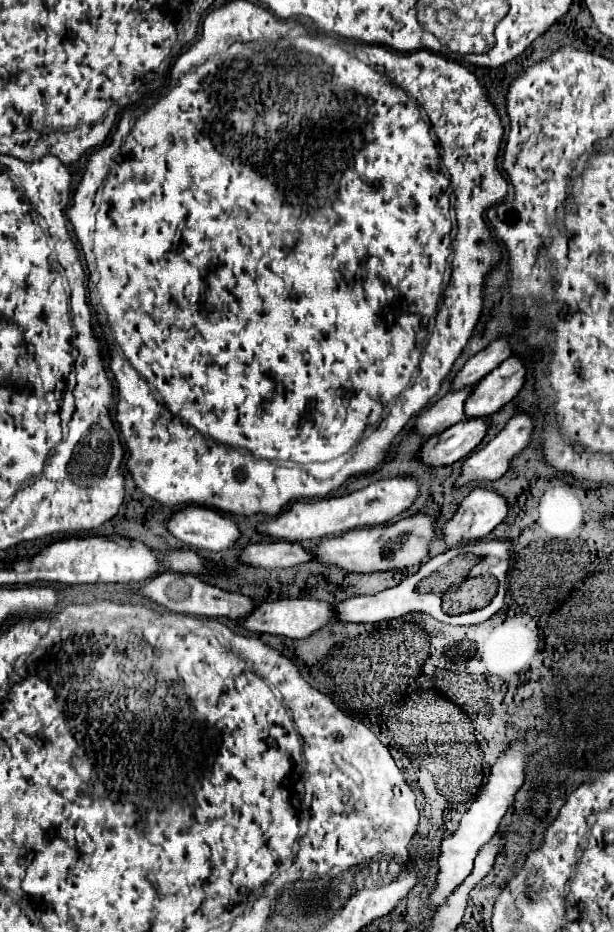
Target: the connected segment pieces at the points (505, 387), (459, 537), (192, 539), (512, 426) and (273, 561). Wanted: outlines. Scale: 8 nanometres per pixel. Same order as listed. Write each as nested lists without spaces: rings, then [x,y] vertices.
[[[508,357],[492,373],[488,373],[468,395],[464,403],[466,419],[486,419],[508,403],[524,385],[524,363],[518,357]]]
[[[476,487],[462,499],[456,513],[442,523],[440,539],[448,549],[484,539],[508,513],[506,499],[490,489]]]
[[[186,505],[170,515],[166,529],[192,549],[224,551],[240,537],[238,527],[228,517],[218,515],[208,507]]]
[[[526,413],[512,417],[506,427],[488,441],[486,447],[466,457],[462,463],[460,477],[456,479],[456,487],[462,487],[470,481],[496,481],[508,471],[508,461],[522,451],[532,433],[532,419]]]
[[[252,543],[242,549],[238,555],[240,563],[250,567],[262,567],[262,569],[282,569],[282,567],[294,567],[300,563],[306,563],[310,559],[310,553],[298,545],[298,543]]]

